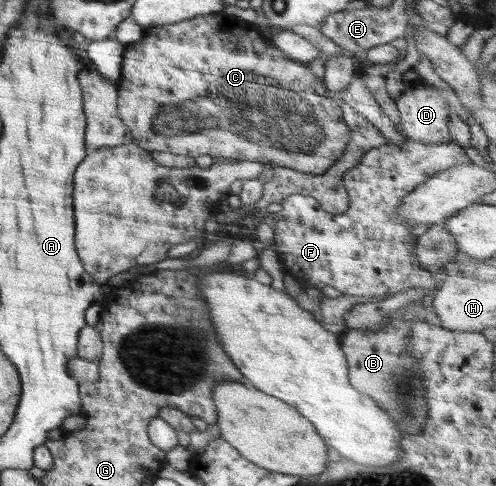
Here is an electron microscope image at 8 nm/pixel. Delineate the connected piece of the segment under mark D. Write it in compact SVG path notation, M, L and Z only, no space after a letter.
M433 85L404 92L396 103L402 133L409 140L425 144L450 141L448 119L453 109Z

